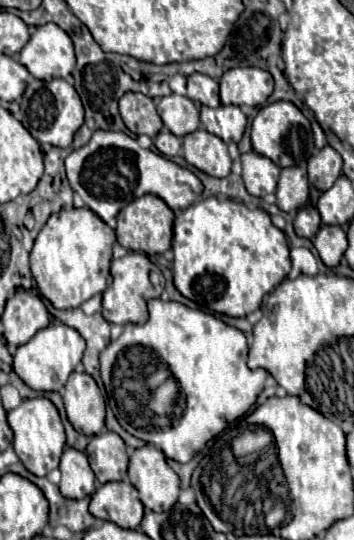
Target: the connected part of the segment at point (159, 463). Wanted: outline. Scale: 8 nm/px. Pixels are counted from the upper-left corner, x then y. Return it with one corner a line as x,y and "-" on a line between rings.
146,444
144,448
134,450
130,456
128,476
146,508
154,512
168,512
176,504
180,478
166,464
166,458
158,448

